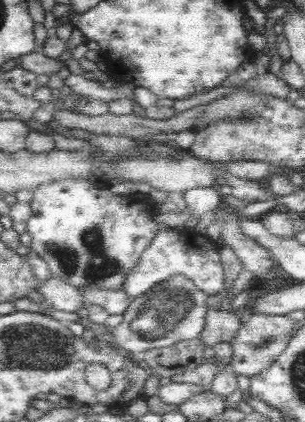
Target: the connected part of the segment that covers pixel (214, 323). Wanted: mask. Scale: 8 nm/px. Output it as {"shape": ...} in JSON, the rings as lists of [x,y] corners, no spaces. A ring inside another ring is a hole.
{"shape":[[[211,307],[207,310],[207,324],[200,334],[200,339],[207,347],[212,347],[221,341],[230,342],[234,336],[237,336],[241,325],[241,316],[235,311]]]}

